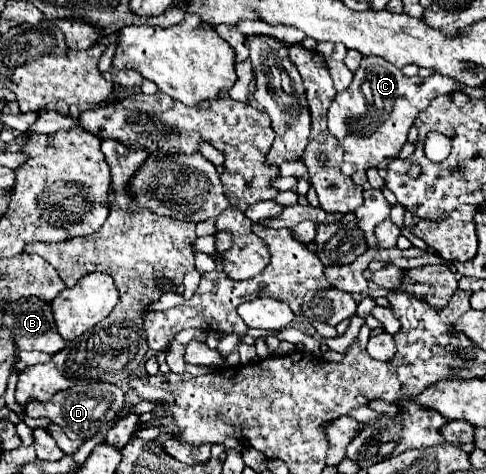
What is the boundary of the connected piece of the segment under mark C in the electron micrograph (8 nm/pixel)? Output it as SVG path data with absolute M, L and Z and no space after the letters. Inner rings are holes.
M365 56L353 74L351 86L335 96L327 114L329 132L341 142L345 150L341 172L351 176L359 170L365 172L375 168L387 158L397 158L403 144L407 142L409 128L419 118L419 112L423 112L433 102L433 98L437 98L437 92L451 90L457 90L457 86L447 76L433 74L429 78L409 78L391 62Z

